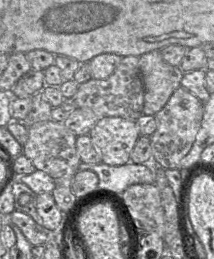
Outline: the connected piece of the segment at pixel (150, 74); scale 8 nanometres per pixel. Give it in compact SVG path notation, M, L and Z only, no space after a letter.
M150 51L139 56L139 68L144 84L142 115L155 115L181 86L184 72L168 64L160 51Z

